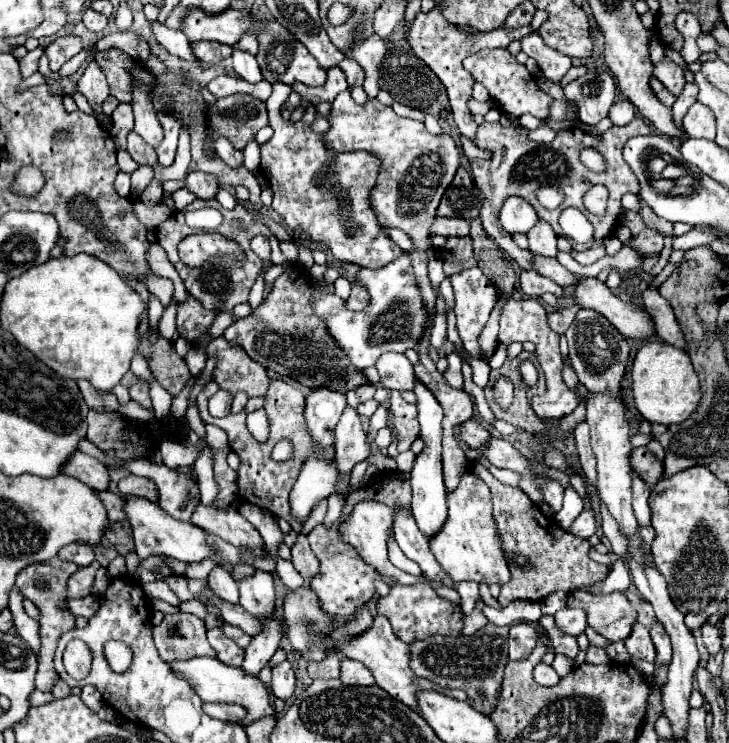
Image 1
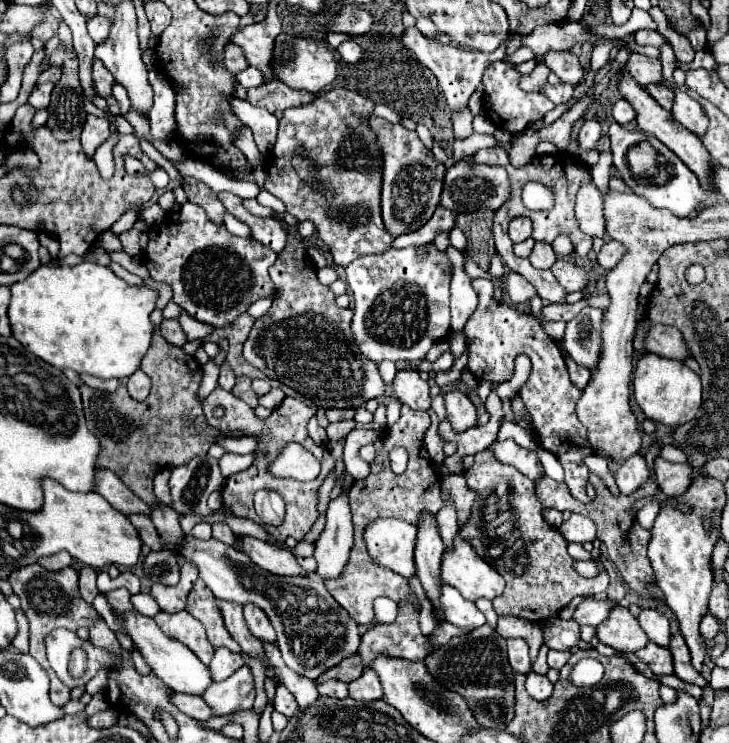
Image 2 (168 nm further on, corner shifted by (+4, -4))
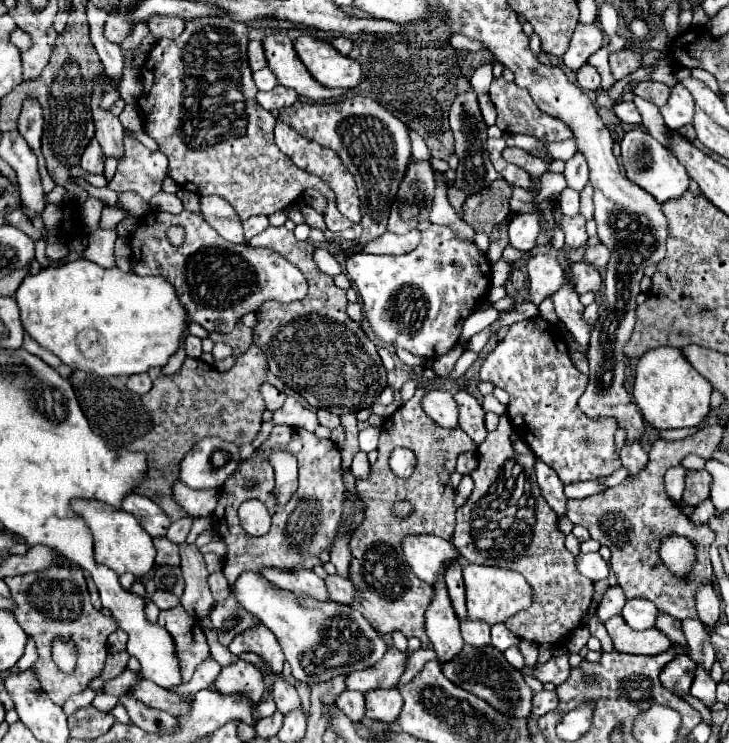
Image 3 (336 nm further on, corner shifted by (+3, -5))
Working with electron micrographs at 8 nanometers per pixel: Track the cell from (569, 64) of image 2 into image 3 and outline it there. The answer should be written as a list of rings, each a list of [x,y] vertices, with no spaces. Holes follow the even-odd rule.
[[[585,65],[577,71],[577,83],[585,89],[585,91],[597,91],[599,89],[599,73],[595,71],[595,67]]]

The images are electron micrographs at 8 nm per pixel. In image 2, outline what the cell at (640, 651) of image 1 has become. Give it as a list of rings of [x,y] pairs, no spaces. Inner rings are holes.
[[[648,642],[646,648],[636,650],[636,656],[638,656],[654,674],[672,674],[672,656],[670,656],[670,650],[660,648],[658,644]]]

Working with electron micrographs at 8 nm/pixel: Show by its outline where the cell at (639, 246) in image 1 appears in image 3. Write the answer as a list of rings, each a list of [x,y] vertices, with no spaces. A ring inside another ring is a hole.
[[[601,243],[593,245],[593,247],[587,247],[583,259],[587,263],[591,263],[593,267],[597,267],[599,271],[603,271],[605,265],[607,265],[607,261],[609,261],[609,249],[605,245],[601,245]]]

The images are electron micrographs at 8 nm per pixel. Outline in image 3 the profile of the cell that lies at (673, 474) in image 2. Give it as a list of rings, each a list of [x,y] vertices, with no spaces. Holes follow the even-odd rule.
[[[689,471],[685,479],[683,503],[687,507],[697,507],[711,497],[711,475],[707,471]]]

